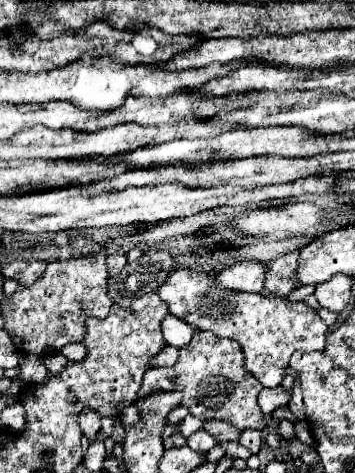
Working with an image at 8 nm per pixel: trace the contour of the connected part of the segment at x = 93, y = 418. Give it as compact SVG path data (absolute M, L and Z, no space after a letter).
M84 409L78 417L78 423L80 423L80 429L82 433L92 441L96 437L96 433L100 431L100 415L94 411L94 409Z

